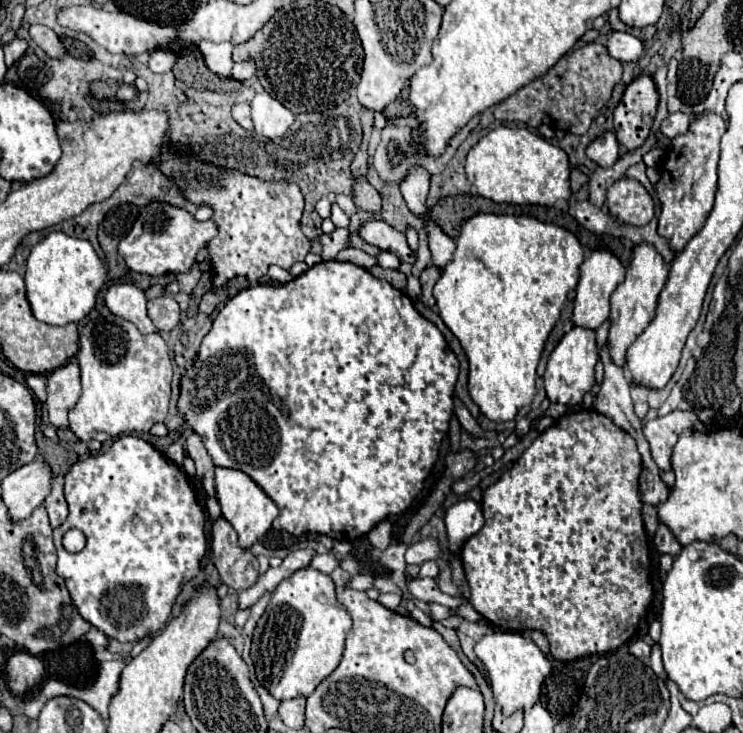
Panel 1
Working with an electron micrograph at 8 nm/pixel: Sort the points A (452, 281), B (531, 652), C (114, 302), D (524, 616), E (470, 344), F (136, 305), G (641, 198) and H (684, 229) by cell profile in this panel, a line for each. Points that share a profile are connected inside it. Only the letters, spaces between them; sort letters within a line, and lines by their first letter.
A E
B
C F
D
G
H

